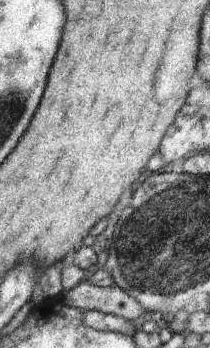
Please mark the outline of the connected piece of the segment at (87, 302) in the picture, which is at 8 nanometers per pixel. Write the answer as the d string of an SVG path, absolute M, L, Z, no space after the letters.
M83 281L71 291L62 291L67 302L77 309L101 311L125 320L133 320L147 311L117 286L103 288Z

